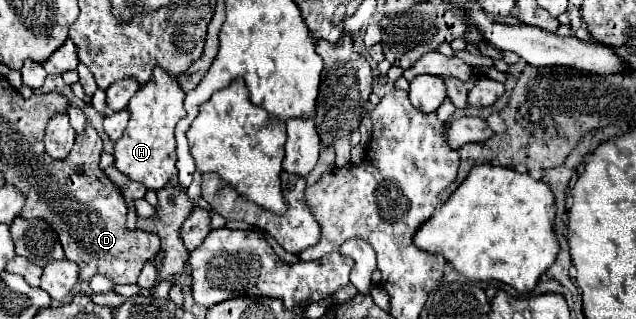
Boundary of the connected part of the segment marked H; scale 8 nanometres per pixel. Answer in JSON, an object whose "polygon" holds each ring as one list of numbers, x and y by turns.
{"polygon":[[155,69,149,83,139,87,139,91,129,101,127,109,131,113,131,119,123,137,115,143,113,165,131,181,143,183,145,189,159,191,169,183,171,177,177,175,175,125,179,123,179,119,187,115,183,107,183,99,185,99,185,93,177,85,177,81,171,79,163,69]]}

